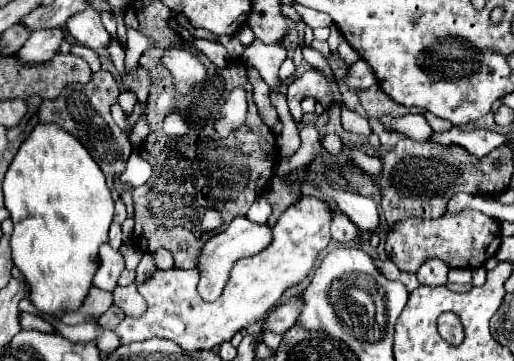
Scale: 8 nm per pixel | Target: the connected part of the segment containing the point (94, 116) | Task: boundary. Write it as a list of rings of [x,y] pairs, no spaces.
[[[99,71],[93,75],[91,83],[71,85],[71,87],[67,87],[67,91],[63,91],[63,95],[59,95],[59,99],[43,101],[43,105],[39,109],[39,121],[57,123],[61,129],[65,129],[67,133],[71,133],[75,139],[79,139],[85,145],[89,155],[95,159],[95,163],[101,167],[101,171],[107,177],[109,189],[113,191],[113,199],[115,199],[115,219],[113,221],[117,225],[121,225],[127,217],[127,209],[125,209],[125,203],[119,199],[117,191],[113,189],[113,177],[115,177],[115,173],[125,171],[133,145],[129,143],[127,135],[117,127],[117,123],[111,117],[111,105],[117,103],[117,97],[119,97],[117,77],[111,75],[109,71]]]

